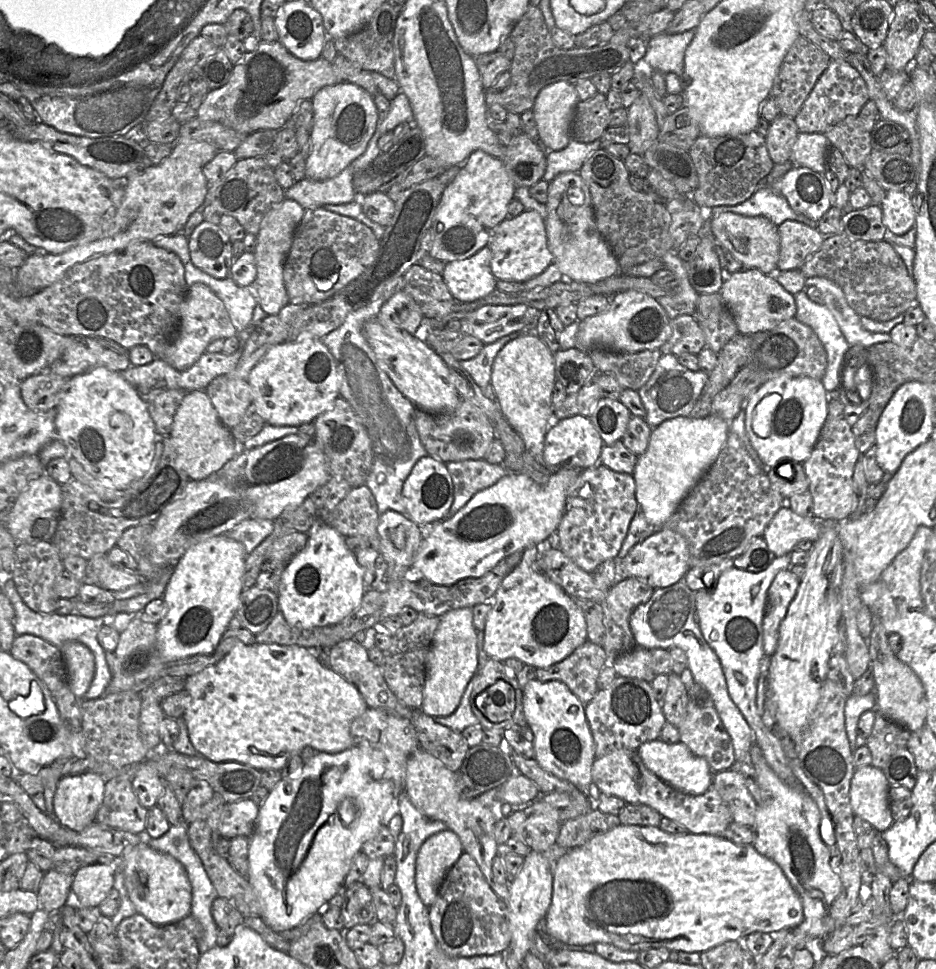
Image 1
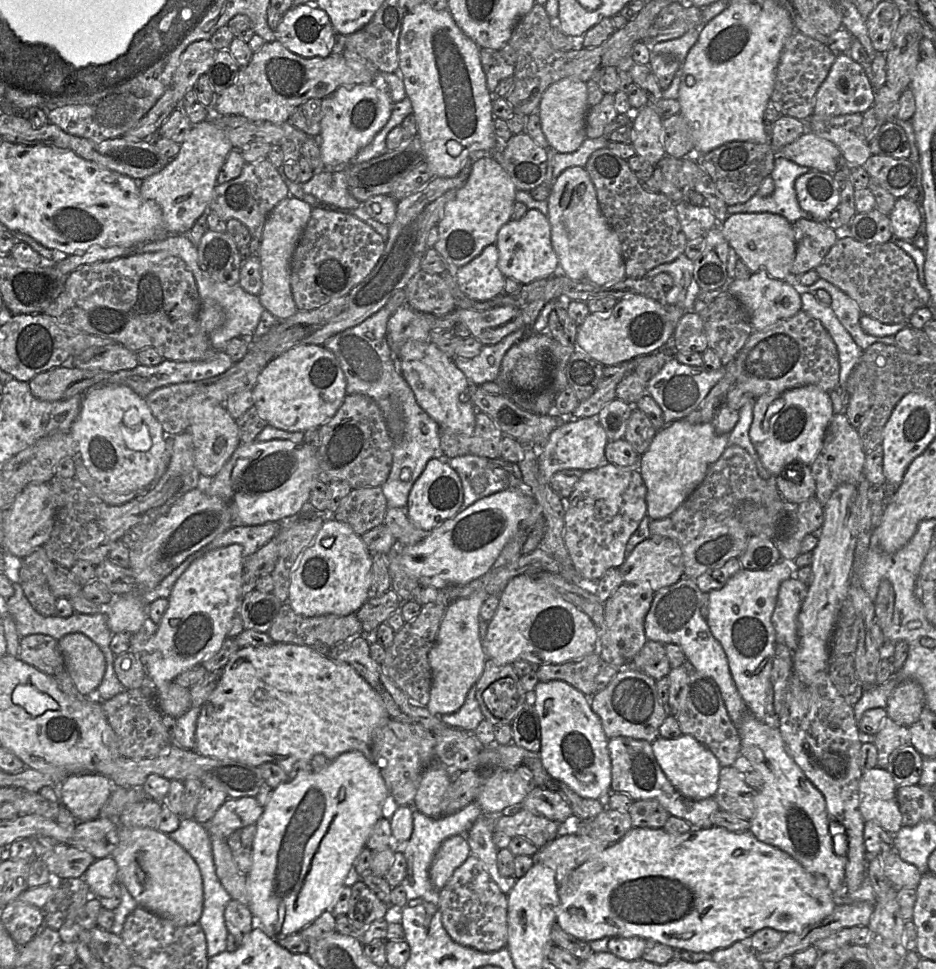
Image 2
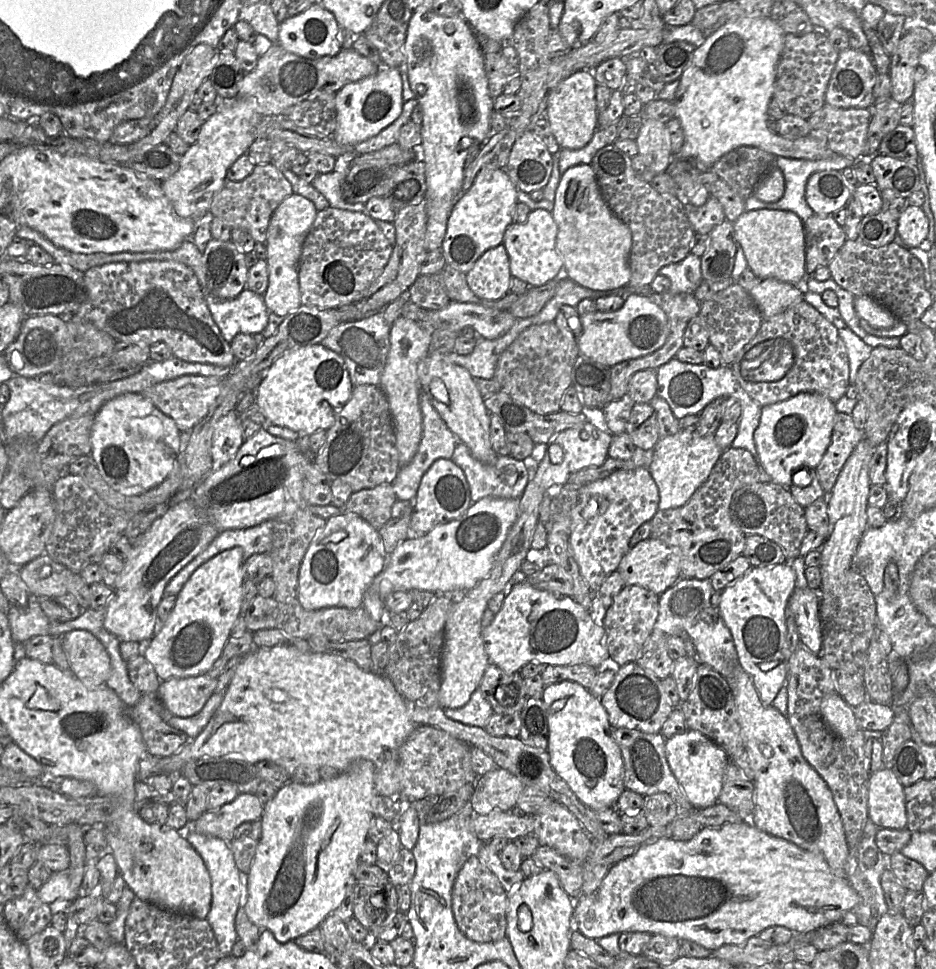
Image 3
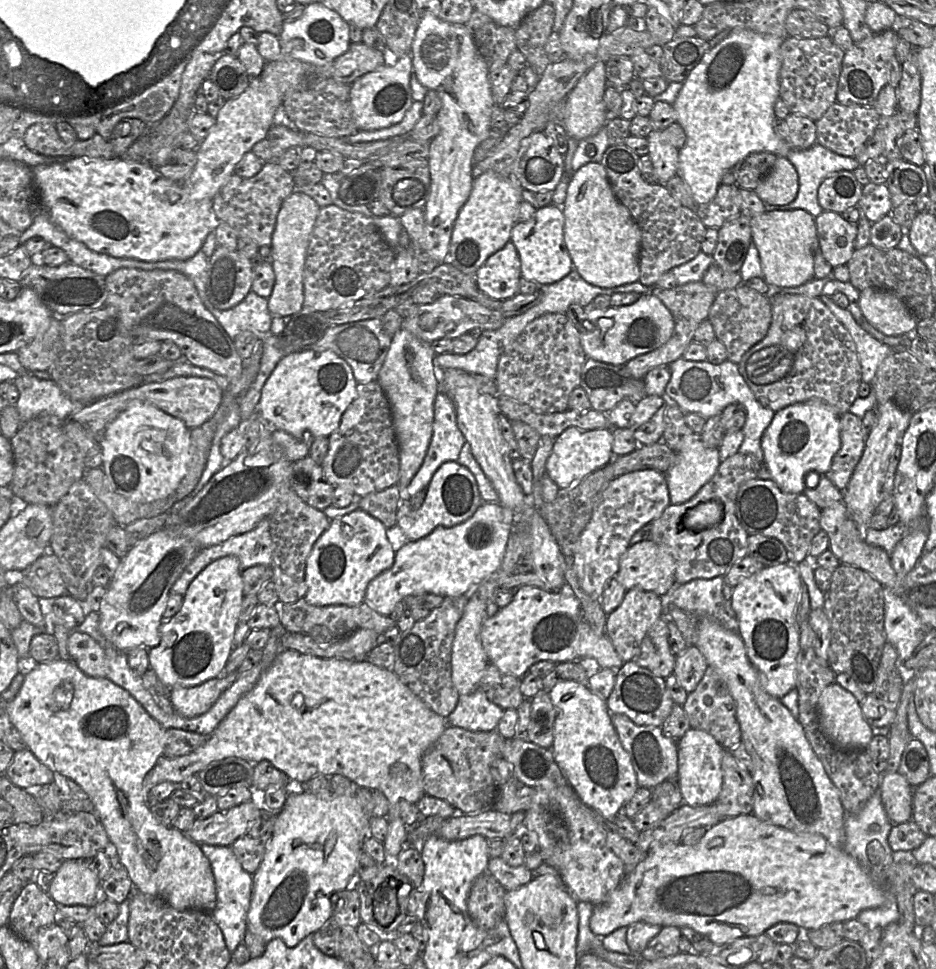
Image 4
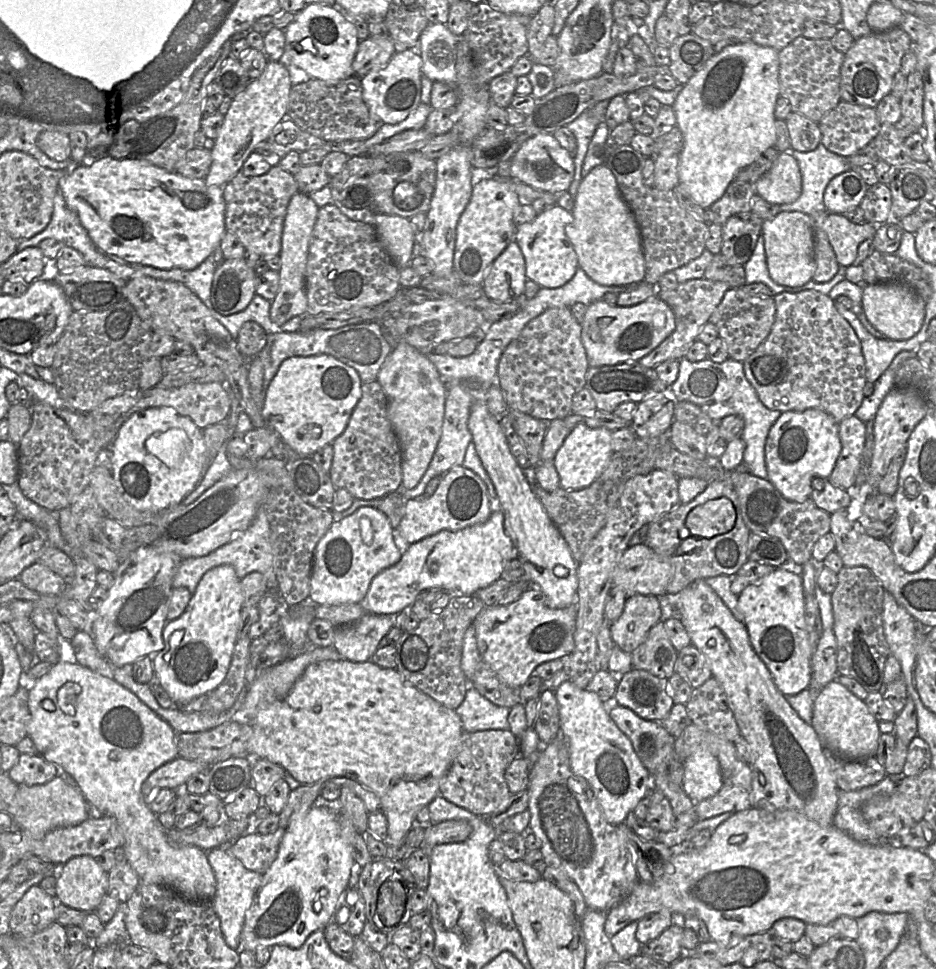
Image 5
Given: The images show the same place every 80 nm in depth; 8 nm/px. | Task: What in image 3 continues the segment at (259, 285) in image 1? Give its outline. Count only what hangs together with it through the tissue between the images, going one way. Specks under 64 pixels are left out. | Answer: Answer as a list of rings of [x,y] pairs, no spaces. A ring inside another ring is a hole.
[[[292,193],[279,204],[271,216],[265,242],[269,284],[263,299],[267,309],[278,316],[286,317],[301,306],[299,261],[303,243],[316,214],[317,209],[312,201],[304,196]]]

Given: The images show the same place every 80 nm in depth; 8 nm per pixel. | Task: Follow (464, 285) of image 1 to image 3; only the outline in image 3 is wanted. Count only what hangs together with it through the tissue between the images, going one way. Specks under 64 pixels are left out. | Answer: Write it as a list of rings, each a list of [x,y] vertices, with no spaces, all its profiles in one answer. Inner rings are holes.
[[[503,244],[485,251],[466,274],[472,292],[481,300],[498,300],[510,292],[512,275]]]

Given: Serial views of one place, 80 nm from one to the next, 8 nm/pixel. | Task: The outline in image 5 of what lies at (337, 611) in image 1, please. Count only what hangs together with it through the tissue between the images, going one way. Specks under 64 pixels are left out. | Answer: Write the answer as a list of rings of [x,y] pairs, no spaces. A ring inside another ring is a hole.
[[[372,506],[360,507],[351,515],[335,520],[314,551],[311,603],[315,606],[361,603],[373,578],[402,557],[393,539],[393,529],[388,517]]]

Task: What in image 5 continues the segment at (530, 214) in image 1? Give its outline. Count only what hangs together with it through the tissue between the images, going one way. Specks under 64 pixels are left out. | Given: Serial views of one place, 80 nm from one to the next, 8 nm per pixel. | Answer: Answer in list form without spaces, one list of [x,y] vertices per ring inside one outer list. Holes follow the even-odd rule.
[[[554,205],[537,214],[531,222],[516,228],[514,241],[519,245],[526,268],[526,277],[540,287],[558,288],[570,281],[577,271],[578,257],[570,239],[566,235],[566,226],[573,222],[573,215],[564,208]]]

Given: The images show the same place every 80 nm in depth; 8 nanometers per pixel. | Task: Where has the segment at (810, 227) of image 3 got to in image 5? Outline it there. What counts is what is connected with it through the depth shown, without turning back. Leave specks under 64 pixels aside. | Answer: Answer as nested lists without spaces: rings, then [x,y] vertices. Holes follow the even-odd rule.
[[[827,213],[815,218],[816,226],[827,234],[837,262],[843,267],[853,264],[859,245],[867,239],[873,239],[877,226],[880,225],[869,222],[854,224],[844,215],[836,213]]]

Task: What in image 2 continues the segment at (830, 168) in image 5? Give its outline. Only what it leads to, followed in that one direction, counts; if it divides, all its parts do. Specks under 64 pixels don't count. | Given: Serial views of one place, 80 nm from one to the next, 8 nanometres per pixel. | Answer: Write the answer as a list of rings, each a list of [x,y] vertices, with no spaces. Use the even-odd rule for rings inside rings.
[[[776,157],[774,170],[770,174],[775,185],[773,193],[766,197],[755,194],[744,203],[730,205],[727,207],[728,215],[768,212],[781,215],[790,223],[799,219],[814,220],[800,208],[794,188],[796,179],[809,171],[808,167]]]

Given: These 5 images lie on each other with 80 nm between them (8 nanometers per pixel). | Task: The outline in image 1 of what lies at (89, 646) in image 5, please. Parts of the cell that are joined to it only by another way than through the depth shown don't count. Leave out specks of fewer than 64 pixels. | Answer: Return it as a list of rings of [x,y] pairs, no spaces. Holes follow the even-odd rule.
[[[68,641],[61,647],[71,691],[78,699],[85,699],[85,693],[95,675],[95,657],[83,643]]]

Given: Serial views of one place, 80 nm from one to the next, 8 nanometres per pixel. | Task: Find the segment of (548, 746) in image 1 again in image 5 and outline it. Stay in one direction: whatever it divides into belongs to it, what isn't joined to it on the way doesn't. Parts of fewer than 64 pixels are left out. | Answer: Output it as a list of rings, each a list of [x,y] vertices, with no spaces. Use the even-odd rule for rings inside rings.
[[[571,681],[563,682],[554,693],[559,706],[560,732],[569,744],[569,763],[572,772],[587,781],[608,823],[624,823],[627,815],[639,801],[647,794],[651,794],[654,789],[654,776],[643,766],[629,738],[610,718],[608,705],[603,703],[596,693],[581,689]]]

